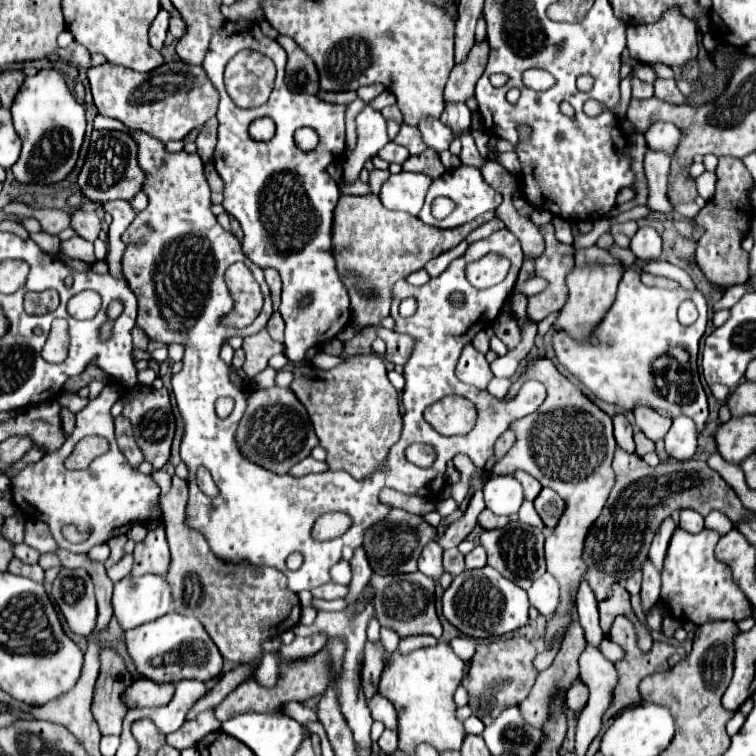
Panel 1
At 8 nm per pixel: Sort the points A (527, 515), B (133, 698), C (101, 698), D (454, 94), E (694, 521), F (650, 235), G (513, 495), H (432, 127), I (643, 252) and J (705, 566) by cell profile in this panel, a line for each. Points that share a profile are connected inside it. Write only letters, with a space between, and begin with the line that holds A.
A
B
C
D
E
F I
G
H
J

